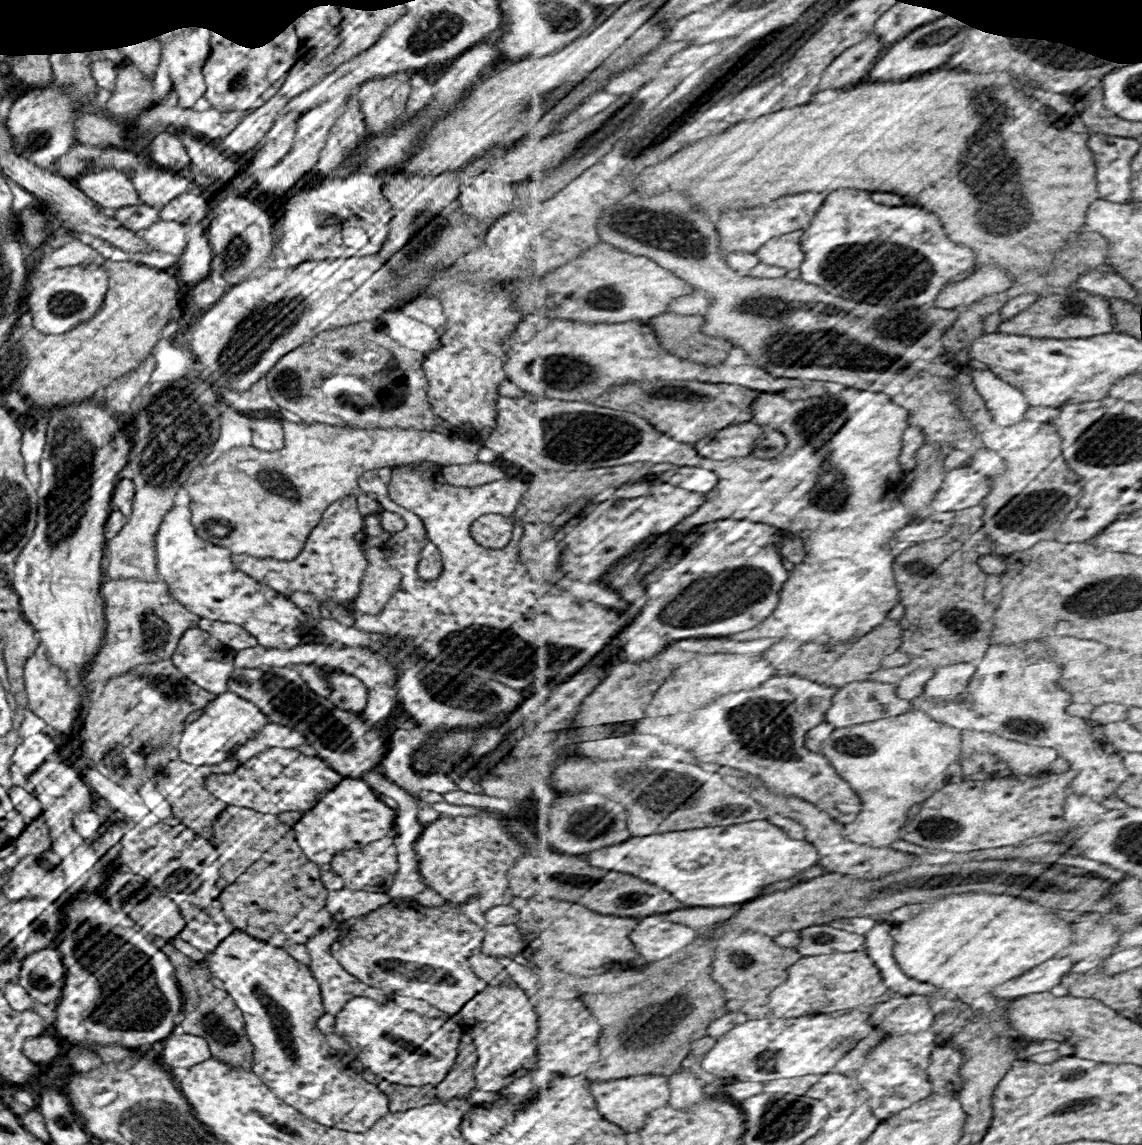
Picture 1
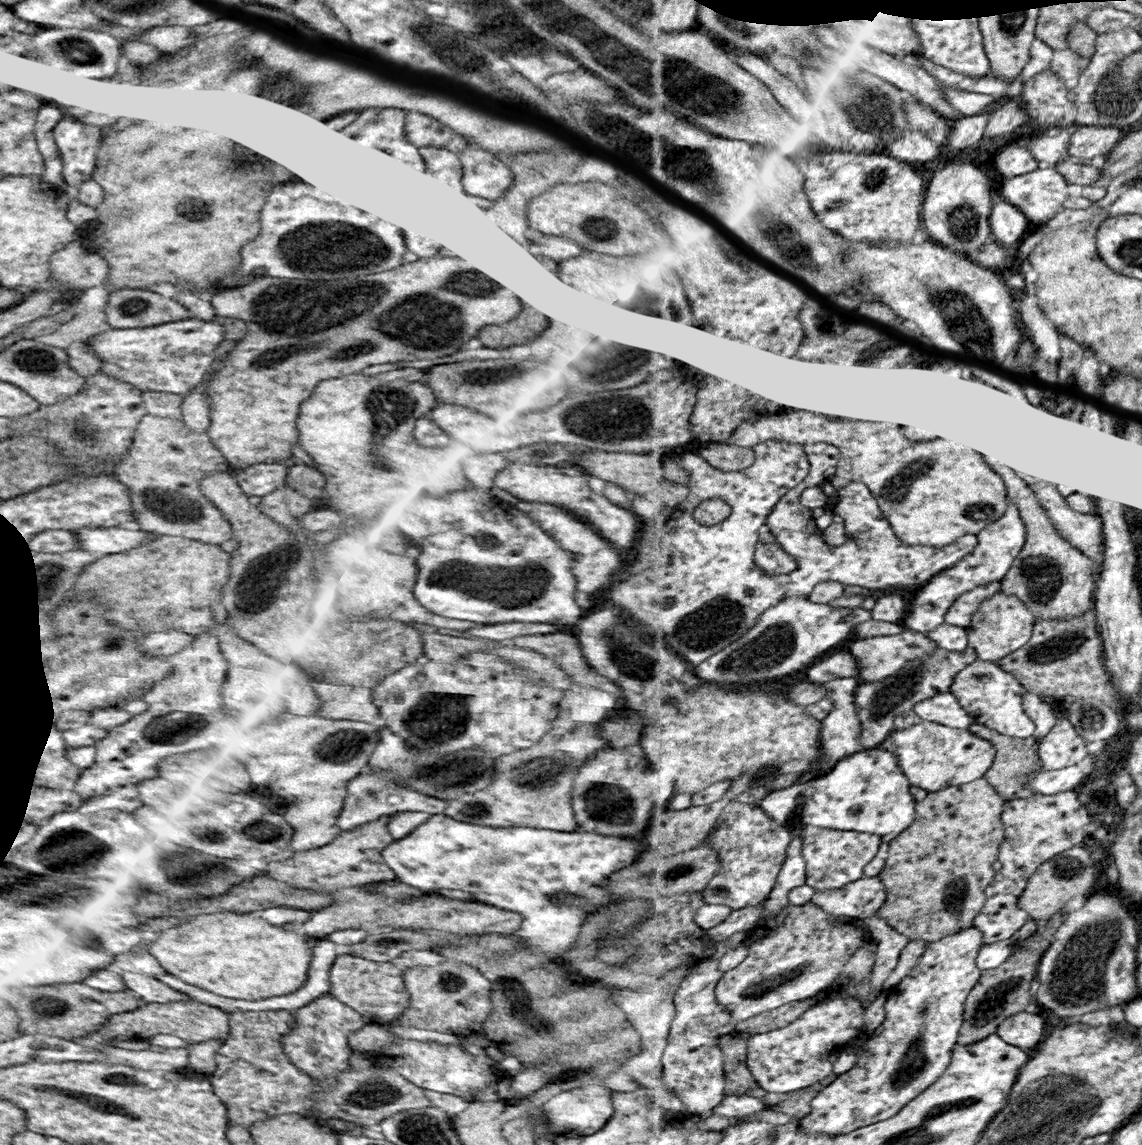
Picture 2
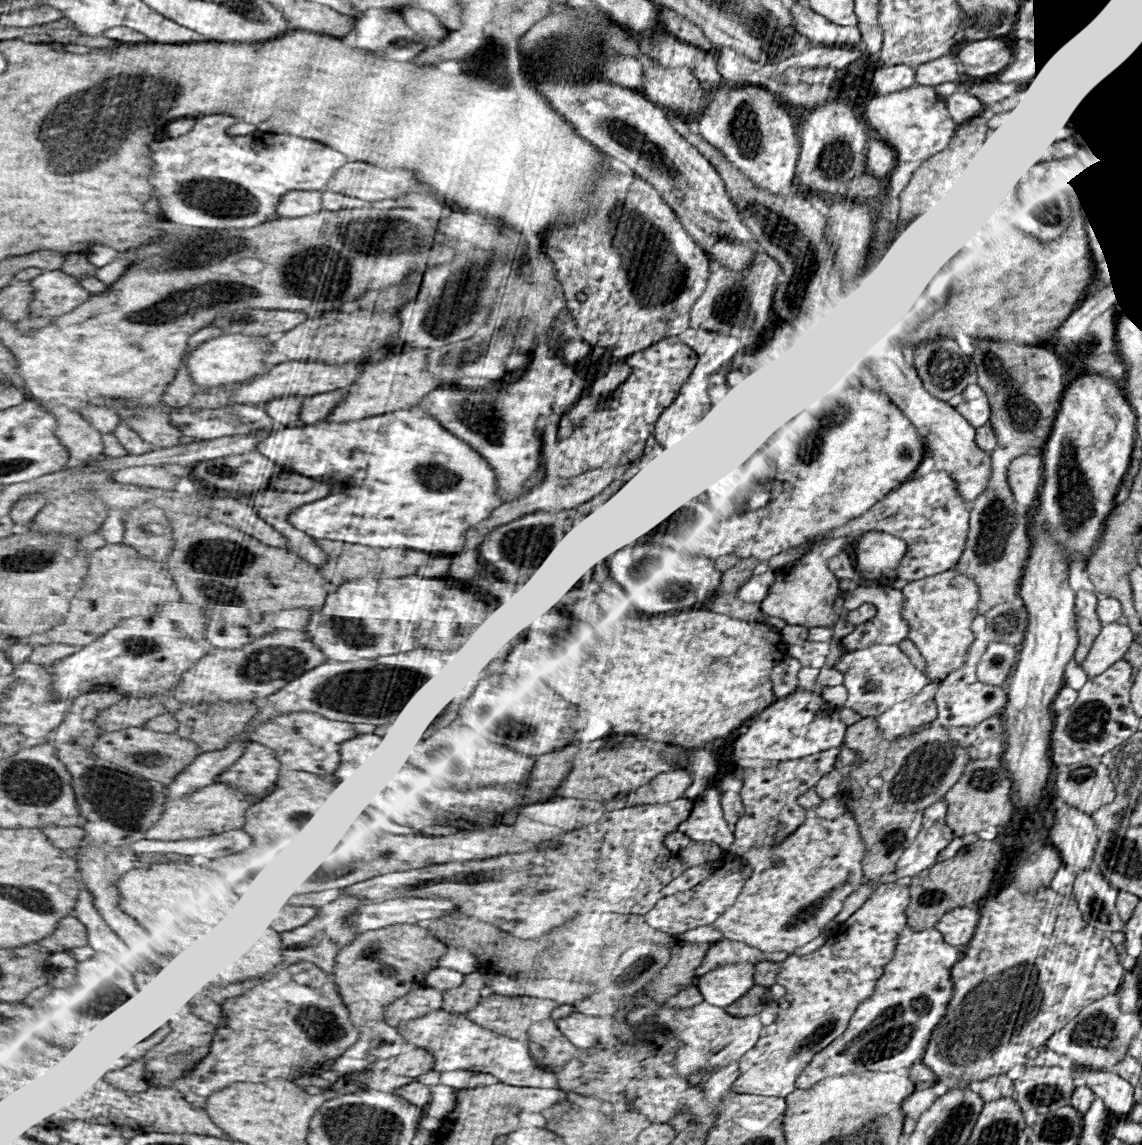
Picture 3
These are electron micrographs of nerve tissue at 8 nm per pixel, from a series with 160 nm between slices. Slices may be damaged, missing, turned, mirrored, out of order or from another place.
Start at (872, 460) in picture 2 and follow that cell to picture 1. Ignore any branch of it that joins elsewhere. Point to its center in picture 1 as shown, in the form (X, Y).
(262, 504)

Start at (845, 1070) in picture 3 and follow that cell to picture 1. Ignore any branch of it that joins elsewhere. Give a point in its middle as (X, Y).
(232, 1103)

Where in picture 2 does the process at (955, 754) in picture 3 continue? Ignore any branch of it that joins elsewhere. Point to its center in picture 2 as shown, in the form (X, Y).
(938, 871)

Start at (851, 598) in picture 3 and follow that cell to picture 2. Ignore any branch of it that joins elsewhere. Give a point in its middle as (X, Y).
(944, 709)

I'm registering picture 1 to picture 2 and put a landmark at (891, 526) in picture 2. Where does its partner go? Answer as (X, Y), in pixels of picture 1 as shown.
(303, 549)

